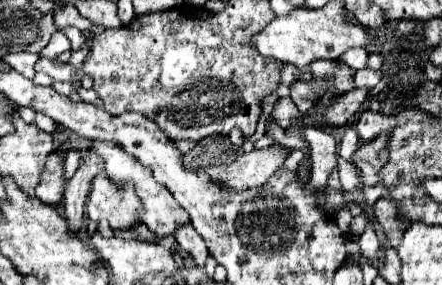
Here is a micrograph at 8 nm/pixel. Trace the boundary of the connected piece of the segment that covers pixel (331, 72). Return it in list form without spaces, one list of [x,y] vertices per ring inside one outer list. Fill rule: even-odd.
[[[315,61],[311,63],[309,69],[313,79],[325,77],[329,81],[327,91],[331,93],[349,93],[355,89],[355,81],[353,81],[355,69],[351,69],[349,65],[339,65],[335,61]]]

